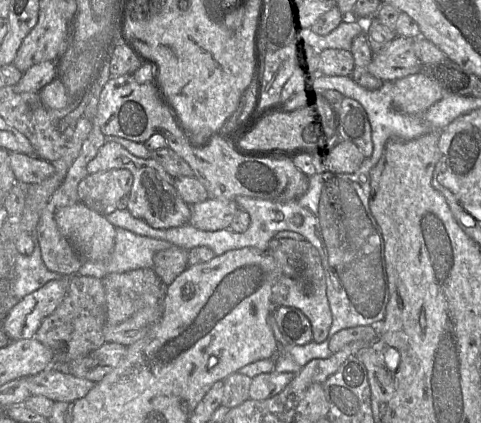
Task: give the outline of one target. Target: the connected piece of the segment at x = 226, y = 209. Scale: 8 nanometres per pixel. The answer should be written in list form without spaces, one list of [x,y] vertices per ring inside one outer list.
[[[207,200],[189,205],[191,217],[189,224],[202,231],[218,231],[229,228],[239,207],[233,200]]]

